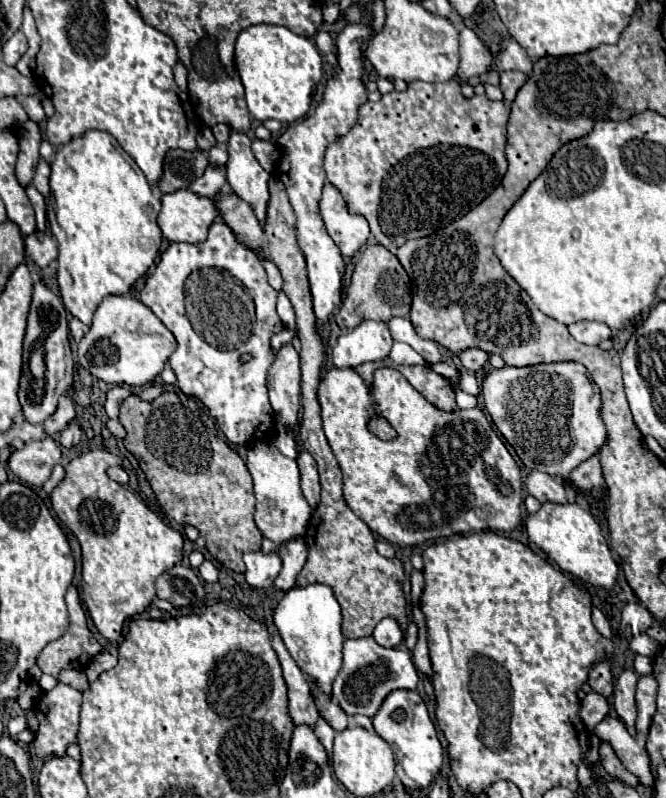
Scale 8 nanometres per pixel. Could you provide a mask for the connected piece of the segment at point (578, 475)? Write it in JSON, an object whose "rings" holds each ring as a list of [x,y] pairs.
{"rings":[[[595,452],[591,458],[587,458],[581,466],[577,466],[569,480],[581,490],[581,492],[593,492],[599,490],[605,482],[603,482],[603,470],[601,470],[601,462],[599,462],[599,452]]]}

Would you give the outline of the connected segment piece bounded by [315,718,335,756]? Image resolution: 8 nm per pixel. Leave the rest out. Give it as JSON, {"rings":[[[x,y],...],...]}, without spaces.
{"rings":[[[319,718],[317,726],[315,726],[315,736],[319,738],[319,742],[325,746],[327,754],[331,756],[333,754],[333,736],[335,736],[335,730],[323,718]]]}

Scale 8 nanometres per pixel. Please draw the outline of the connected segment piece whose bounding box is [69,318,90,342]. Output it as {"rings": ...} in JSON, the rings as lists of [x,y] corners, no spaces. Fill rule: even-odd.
{"rings":[[[73,318],[73,320],[69,322],[69,328],[73,340],[75,340],[75,342],[79,342],[79,340],[83,338],[83,334],[88,332],[90,327],[83,324],[83,322],[79,322],[77,318]]]}

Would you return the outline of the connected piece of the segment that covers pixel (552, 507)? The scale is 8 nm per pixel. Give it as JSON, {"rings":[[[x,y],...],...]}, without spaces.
{"rings":[[[545,502],[535,514],[527,516],[525,528],[527,528],[529,540],[537,544],[551,560],[555,560],[563,572],[569,572],[593,586],[613,588],[619,574],[617,562],[613,560],[609,542],[603,536],[599,524],[591,516],[591,512],[587,512],[581,504]]]}

